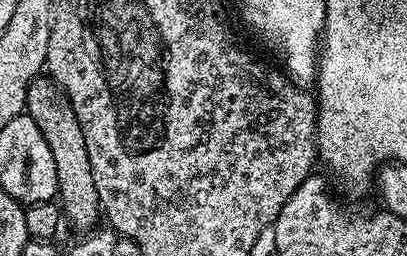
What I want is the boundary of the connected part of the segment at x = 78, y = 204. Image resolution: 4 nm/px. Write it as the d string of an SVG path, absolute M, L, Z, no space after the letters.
M41 75L29 83L24 104L26 115L38 123L42 139L50 143L50 155L54 155L54 171L58 171L58 204L62 217L79 231L91 231L101 224L102 210L98 199L98 187L94 187L94 171L90 171L90 155L86 151L86 135L74 115L74 107L56 82Z

